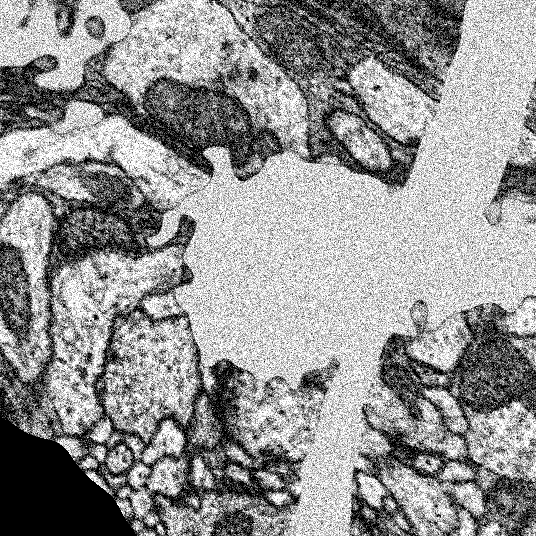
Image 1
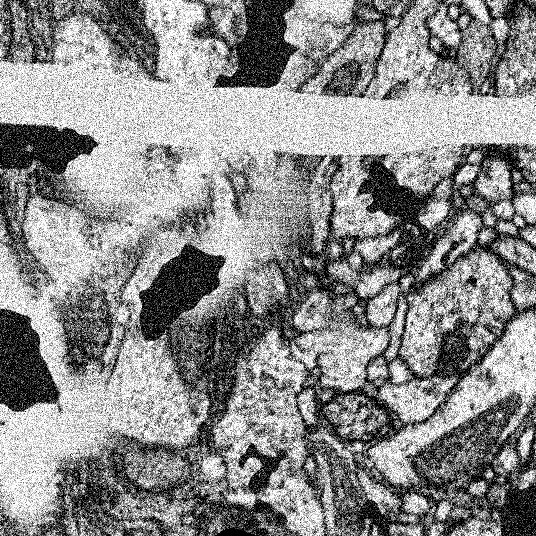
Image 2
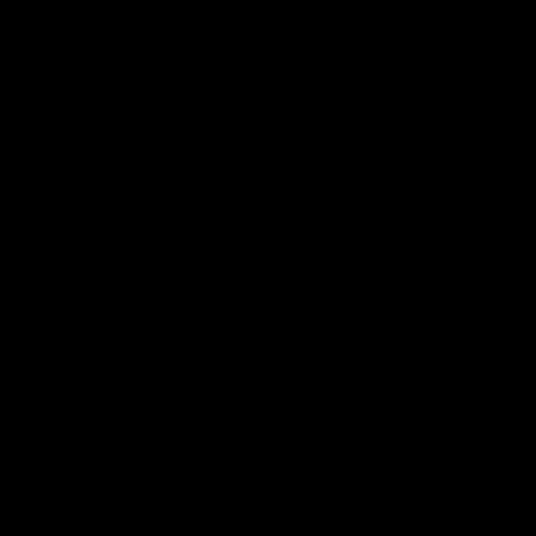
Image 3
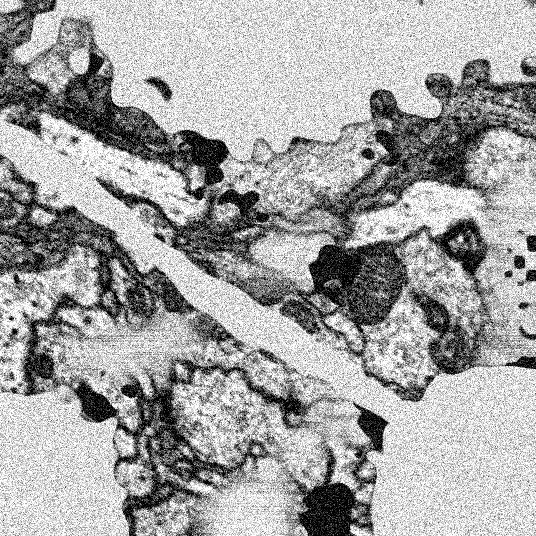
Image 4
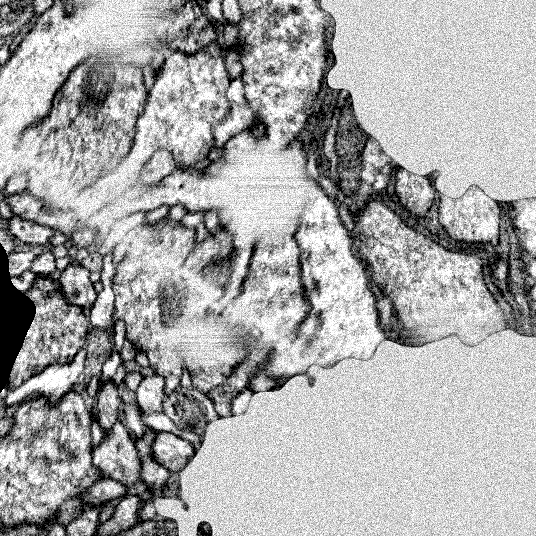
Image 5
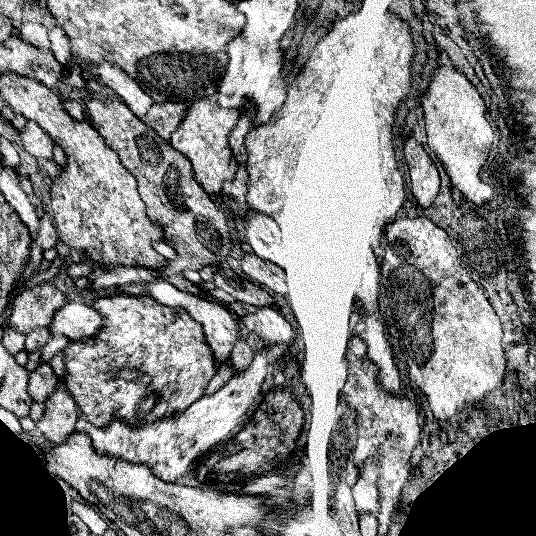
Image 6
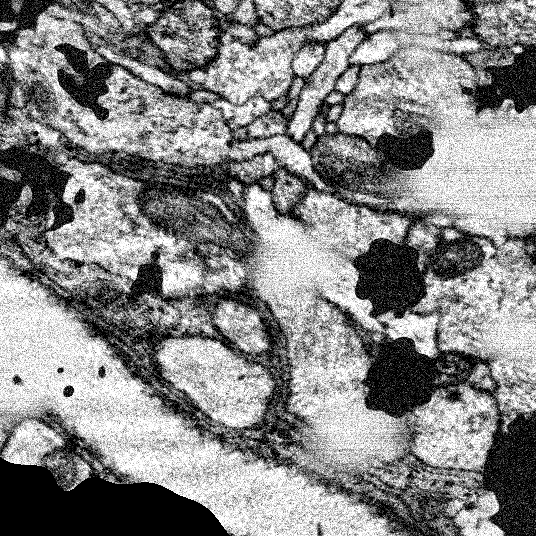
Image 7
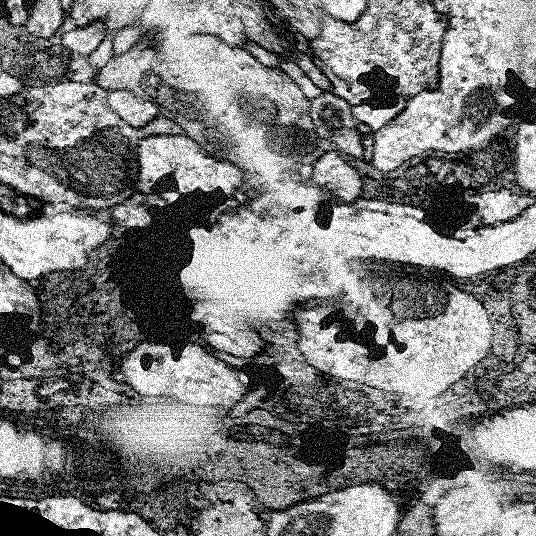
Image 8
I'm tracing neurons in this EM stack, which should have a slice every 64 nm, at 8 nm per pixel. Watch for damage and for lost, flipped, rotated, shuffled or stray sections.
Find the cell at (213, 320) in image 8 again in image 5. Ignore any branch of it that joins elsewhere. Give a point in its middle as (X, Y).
(414, 189)

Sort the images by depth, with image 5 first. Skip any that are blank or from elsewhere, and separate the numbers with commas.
5, 7, 2, 6, 4, 1, 8

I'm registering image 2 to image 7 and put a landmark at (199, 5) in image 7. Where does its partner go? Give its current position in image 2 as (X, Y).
(387, 422)

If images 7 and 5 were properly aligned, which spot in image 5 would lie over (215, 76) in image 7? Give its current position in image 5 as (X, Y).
(206, 69)

